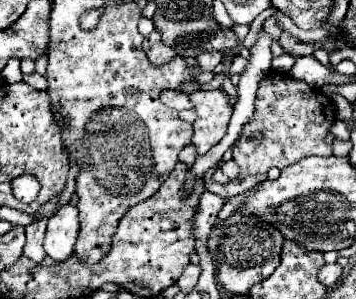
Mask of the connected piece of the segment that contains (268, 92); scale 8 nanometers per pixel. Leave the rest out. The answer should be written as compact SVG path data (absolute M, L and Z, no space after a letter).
M269 74L255 100L255 114L245 124L233 146L233 160L239 166L239 178L267 174L269 168L287 168L307 156L331 156L331 146L323 142L335 122L335 104L319 88L295 80L289 74Z

